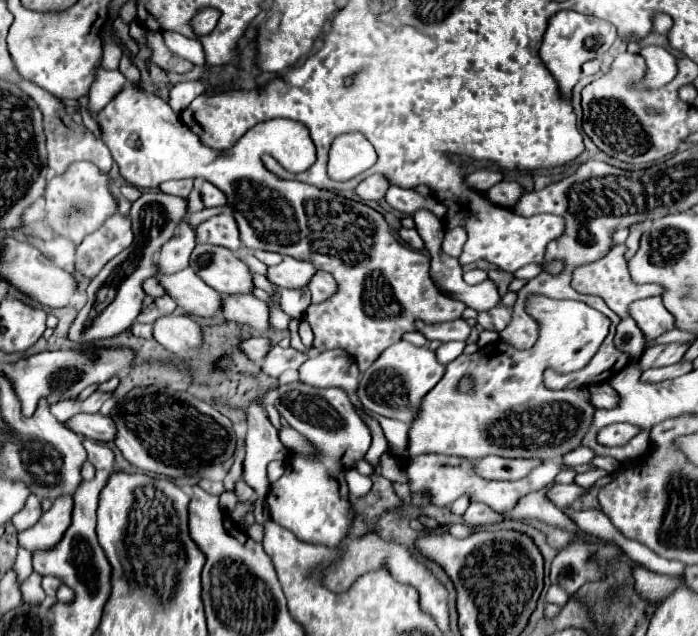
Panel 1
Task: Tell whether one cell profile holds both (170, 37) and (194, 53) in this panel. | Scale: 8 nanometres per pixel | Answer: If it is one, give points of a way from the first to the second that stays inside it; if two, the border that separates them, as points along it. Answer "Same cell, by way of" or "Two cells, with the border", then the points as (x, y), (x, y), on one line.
Same cell, by way of (181, 46)

